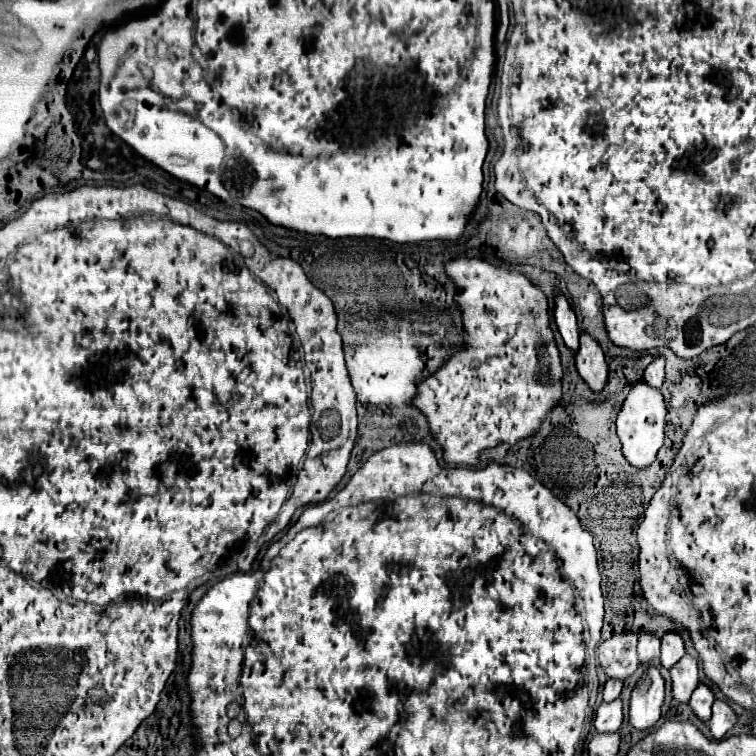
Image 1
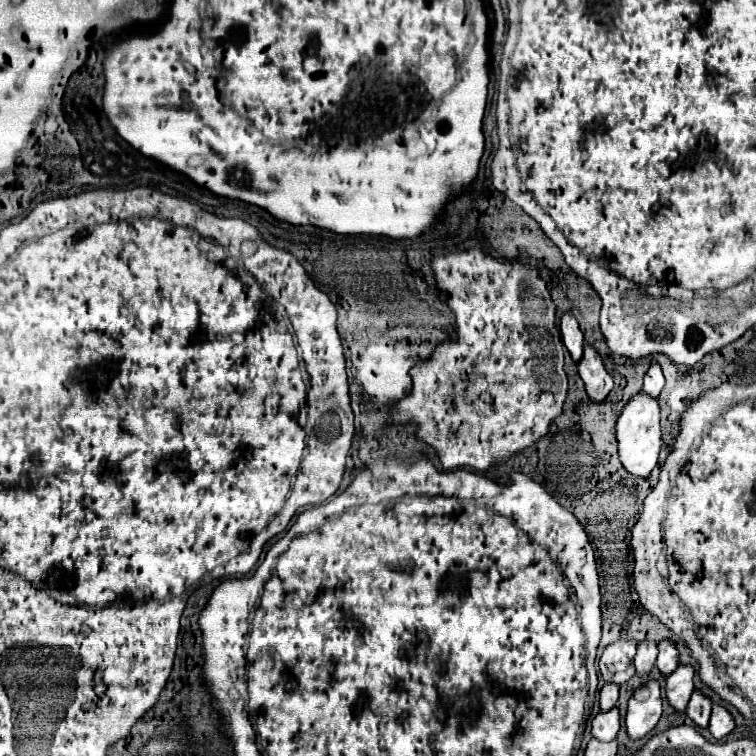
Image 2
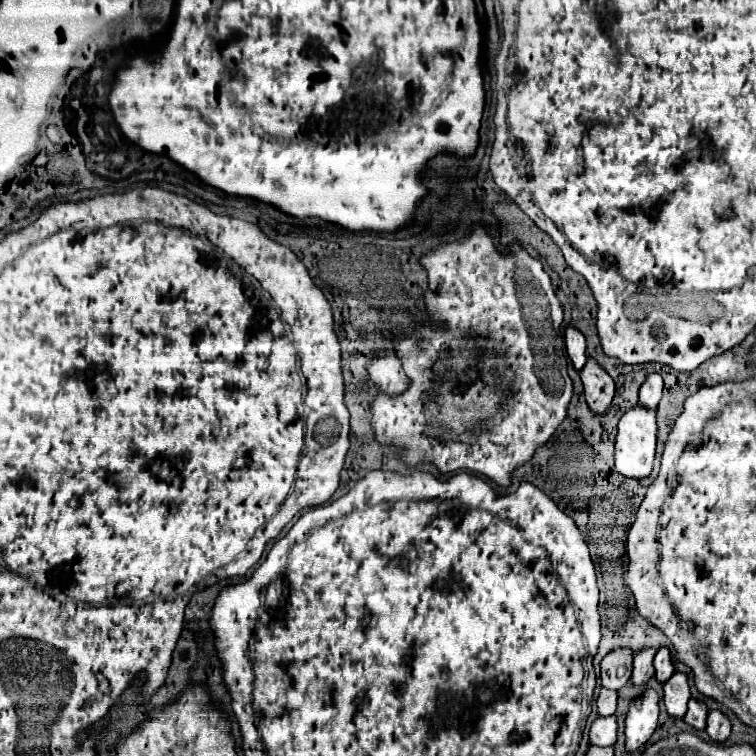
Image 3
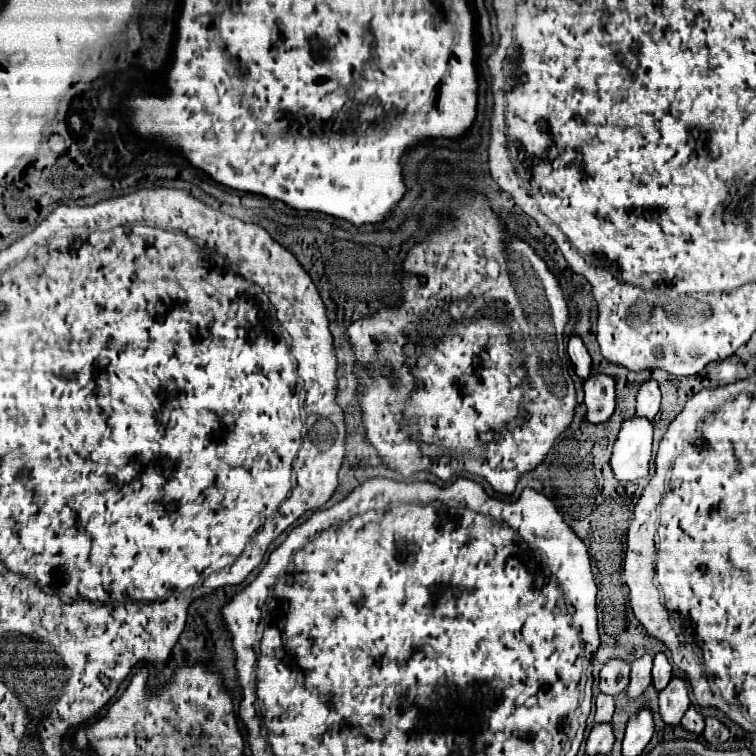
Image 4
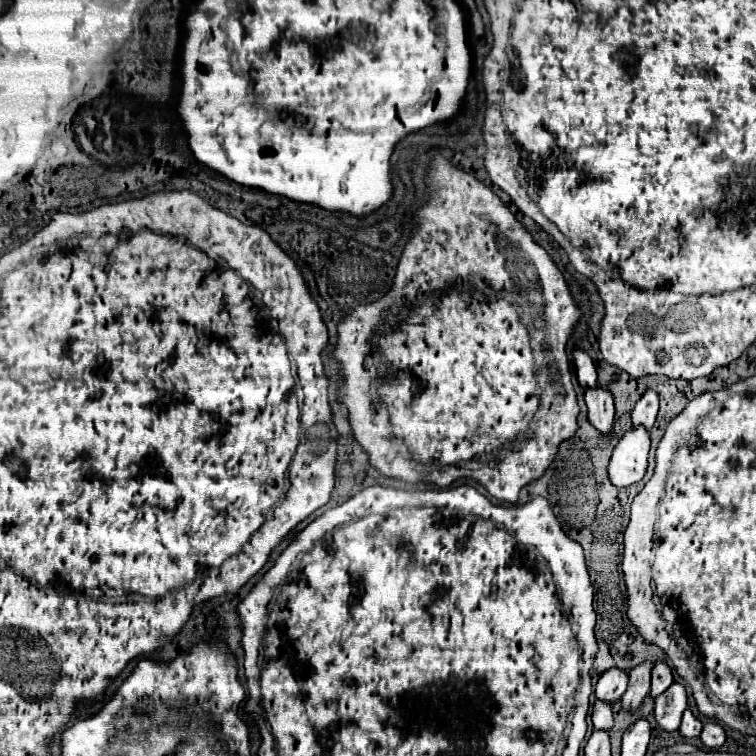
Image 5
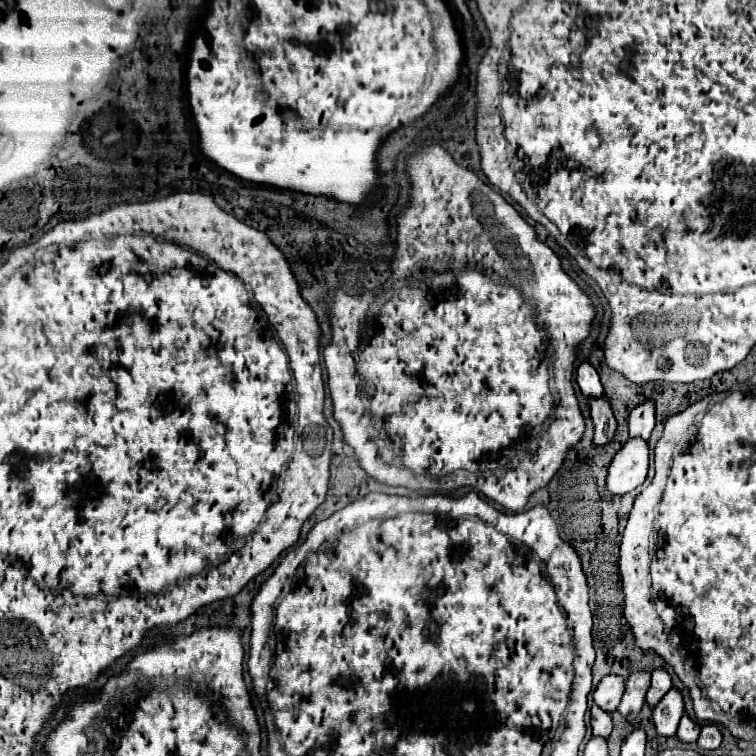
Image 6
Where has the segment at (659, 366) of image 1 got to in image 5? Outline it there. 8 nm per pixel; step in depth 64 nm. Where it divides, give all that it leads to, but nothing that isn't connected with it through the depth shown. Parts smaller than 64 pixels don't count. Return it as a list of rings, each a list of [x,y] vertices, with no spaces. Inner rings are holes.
[[[646,390],[632,410],[632,428],[644,426],[646,430],[650,430],[656,422],[656,414],[658,414],[658,394],[654,390]]]

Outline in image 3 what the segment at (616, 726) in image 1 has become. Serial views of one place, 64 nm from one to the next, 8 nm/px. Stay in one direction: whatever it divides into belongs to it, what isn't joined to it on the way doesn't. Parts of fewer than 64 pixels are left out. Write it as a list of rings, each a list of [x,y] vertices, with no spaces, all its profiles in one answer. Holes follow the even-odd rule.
[[[616,716],[596,718],[590,726],[590,746],[614,746],[616,742]]]

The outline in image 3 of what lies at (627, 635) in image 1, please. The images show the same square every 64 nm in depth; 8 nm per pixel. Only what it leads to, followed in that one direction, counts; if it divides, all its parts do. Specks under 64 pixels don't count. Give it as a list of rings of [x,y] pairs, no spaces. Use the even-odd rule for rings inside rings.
[[[620,650],[620,652],[610,652],[608,656],[602,658],[600,662],[602,672],[600,672],[600,682],[608,690],[620,690],[622,686],[628,684],[630,674],[632,674],[632,652]]]

